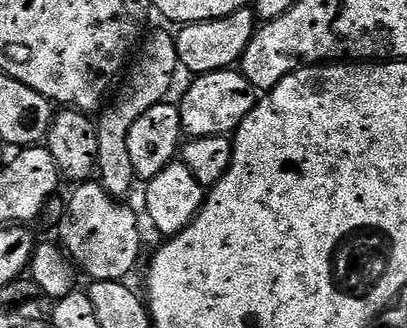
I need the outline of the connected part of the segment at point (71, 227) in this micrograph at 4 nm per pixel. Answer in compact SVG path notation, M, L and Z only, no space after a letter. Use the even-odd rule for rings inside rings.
M87 181L73 190L74 196L62 215L62 228L58 231L62 250L83 276L91 275L91 280L125 280L142 255L142 231L133 209L109 195L98 181Z

